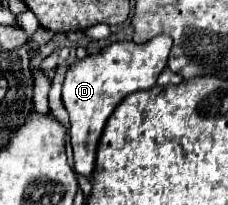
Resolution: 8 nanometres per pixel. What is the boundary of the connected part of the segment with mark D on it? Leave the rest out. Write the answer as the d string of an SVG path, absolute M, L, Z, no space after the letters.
M162 34L144 44L114 42L106 46L102 52L70 64L62 86L62 102L70 114L70 138L74 150L74 166L78 174L92 174L98 140L102 136L108 116L128 94L156 86L156 78L166 68L170 48L172 38Z

